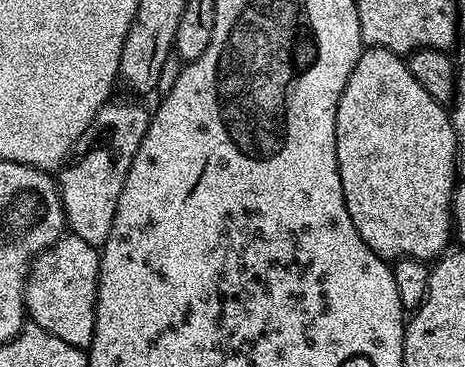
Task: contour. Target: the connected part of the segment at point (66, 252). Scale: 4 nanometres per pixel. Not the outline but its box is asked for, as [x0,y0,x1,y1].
[24,232,100,350]

